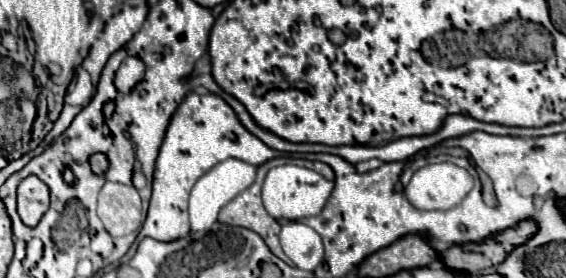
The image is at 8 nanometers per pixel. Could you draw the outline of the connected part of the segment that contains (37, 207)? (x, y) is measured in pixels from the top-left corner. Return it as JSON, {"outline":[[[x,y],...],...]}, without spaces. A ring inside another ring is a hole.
{"outline":[[[27,176],[17,188],[17,212],[21,216],[21,222],[29,228],[35,228],[47,208],[49,188],[37,176]]]}

